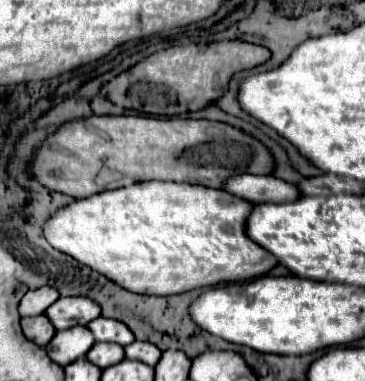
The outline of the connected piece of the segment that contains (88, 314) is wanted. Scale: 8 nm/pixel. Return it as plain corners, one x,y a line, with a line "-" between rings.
61,297
47,309
45,315
49,315
55,329
61,331
75,325
87,325
101,315
101,309
97,303
85,297

